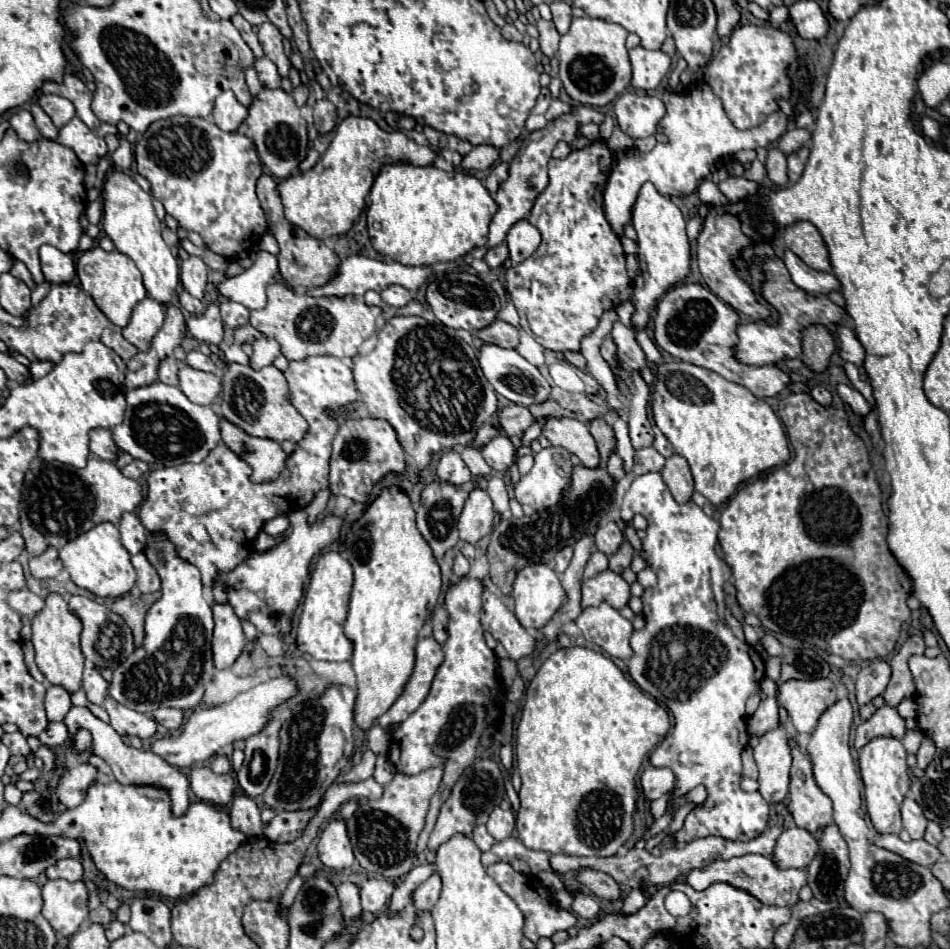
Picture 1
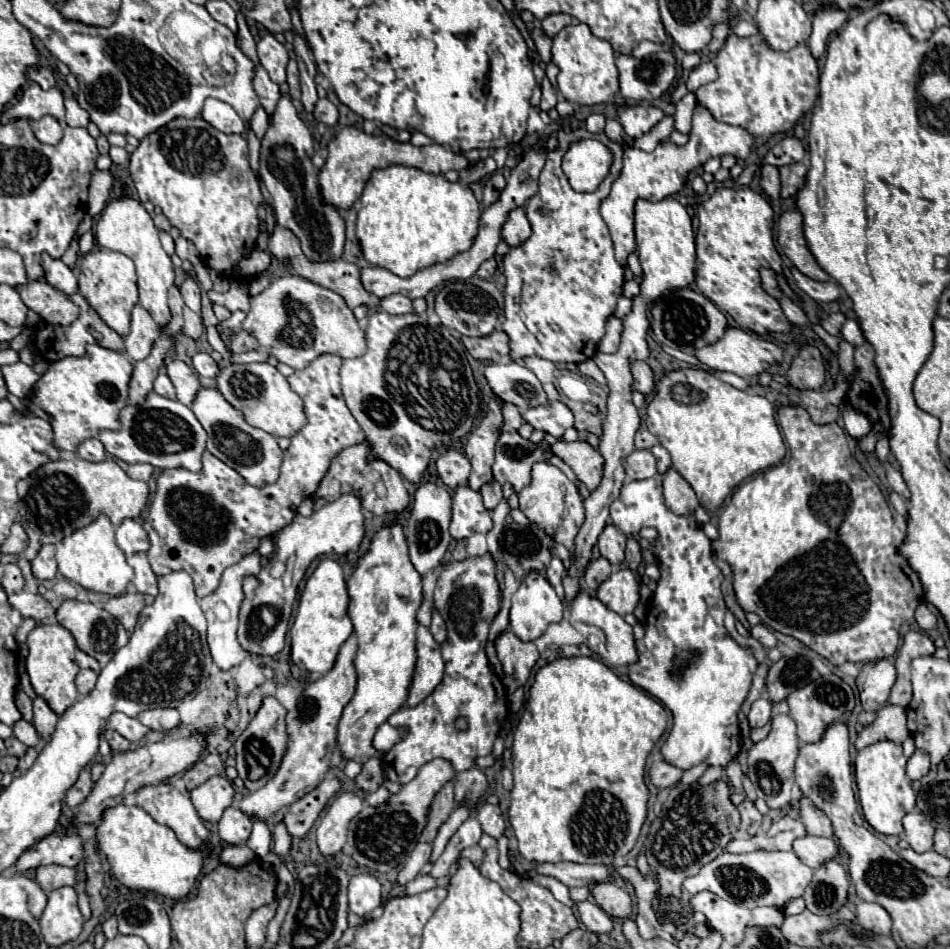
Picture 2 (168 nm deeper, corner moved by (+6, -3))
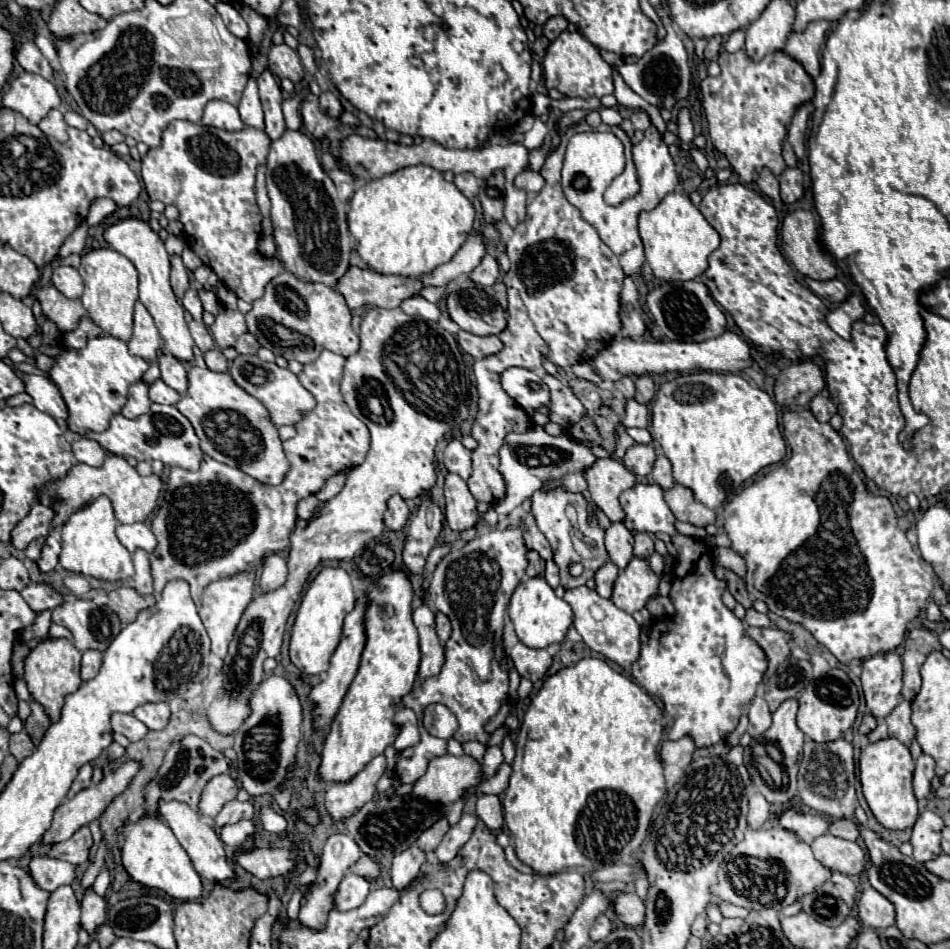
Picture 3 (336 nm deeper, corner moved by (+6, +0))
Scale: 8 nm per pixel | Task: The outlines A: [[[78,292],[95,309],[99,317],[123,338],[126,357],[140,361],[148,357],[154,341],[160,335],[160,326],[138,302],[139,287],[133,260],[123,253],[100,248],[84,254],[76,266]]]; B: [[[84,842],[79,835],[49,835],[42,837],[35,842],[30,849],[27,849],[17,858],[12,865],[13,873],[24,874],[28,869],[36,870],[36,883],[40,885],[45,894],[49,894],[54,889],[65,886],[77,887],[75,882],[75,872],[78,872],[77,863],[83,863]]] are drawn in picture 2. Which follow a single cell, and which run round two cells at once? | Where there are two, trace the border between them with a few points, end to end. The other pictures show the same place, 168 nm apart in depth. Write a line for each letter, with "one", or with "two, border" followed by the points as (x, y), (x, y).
A: two, border (137, 302), (131, 309), (129, 330), (124, 338)
B: two, border (76, 868), (50, 863), (41, 865), (36, 870)

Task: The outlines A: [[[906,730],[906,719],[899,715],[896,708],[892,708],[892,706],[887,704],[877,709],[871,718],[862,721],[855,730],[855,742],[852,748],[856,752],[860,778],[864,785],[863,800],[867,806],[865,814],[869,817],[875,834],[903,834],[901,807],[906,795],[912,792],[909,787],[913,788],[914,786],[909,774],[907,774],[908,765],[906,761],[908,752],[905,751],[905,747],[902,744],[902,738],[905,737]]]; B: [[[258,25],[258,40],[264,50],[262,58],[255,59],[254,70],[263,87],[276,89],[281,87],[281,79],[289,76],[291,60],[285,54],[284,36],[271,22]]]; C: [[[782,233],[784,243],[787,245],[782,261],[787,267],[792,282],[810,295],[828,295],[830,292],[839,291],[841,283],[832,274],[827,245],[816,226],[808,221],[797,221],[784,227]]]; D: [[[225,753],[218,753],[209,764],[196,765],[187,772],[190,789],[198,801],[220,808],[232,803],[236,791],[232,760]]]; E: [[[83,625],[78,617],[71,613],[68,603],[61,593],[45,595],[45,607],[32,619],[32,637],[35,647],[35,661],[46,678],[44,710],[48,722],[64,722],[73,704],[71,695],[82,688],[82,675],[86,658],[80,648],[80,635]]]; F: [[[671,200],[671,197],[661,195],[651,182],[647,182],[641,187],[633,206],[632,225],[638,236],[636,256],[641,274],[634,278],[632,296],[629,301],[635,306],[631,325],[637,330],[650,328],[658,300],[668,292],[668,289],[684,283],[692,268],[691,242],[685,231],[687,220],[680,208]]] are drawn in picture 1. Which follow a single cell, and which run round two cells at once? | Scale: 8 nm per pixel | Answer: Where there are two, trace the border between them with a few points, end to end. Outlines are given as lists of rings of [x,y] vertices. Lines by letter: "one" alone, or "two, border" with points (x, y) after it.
A: two, border (901, 740), (889, 736), (873, 737), (856, 752)
B: two, border (264, 54), (275, 66), (282, 77)
C: two, border (787, 249), (790, 249), (814, 269), (831, 273)
D: two, border (209, 764), (210, 768), (216, 773), (232, 773)
E: two, border (47, 684), (60, 685), (71, 694)
F: one

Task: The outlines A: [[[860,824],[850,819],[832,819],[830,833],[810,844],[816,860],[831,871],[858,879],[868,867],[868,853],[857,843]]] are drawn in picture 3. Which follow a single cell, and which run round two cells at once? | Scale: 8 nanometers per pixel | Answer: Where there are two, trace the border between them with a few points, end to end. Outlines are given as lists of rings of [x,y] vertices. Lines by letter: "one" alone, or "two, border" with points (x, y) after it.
A: two, border (829, 833), (843, 837), (856, 842)

